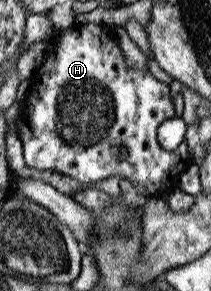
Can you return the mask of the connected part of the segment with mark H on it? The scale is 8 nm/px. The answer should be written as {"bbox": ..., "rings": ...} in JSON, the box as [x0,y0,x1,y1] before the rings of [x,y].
{"bbox":[16,19,192,196],"rings":[[[80,19],[66,27],[50,43],[39,69],[28,79],[30,92],[21,103],[24,110],[22,128],[16,122],[17,134],[22,141],[22,156],[30,168],[51,170],[68,176],[86,186],[98,188],[111,176],[119,176],[138,184],[153,196],[172,193],[174,183],[180,181],[182,172],[192,163],[188,145],[184,142],[172,151],[164,150],[158,143],[158,128],[162,122],[175,118],[174,98],[170,98],[166,83],[158,81],[150,71],[134,71],[126,64],[117,42],[110,38],[98,24]]]}

